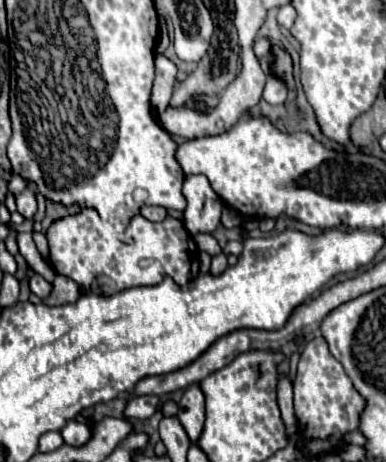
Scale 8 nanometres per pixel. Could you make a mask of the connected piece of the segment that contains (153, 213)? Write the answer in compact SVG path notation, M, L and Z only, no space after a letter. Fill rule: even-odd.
M142 206L140 214L152 222L160 222L164 216L166 216L166 208L160 208L160 206Z

